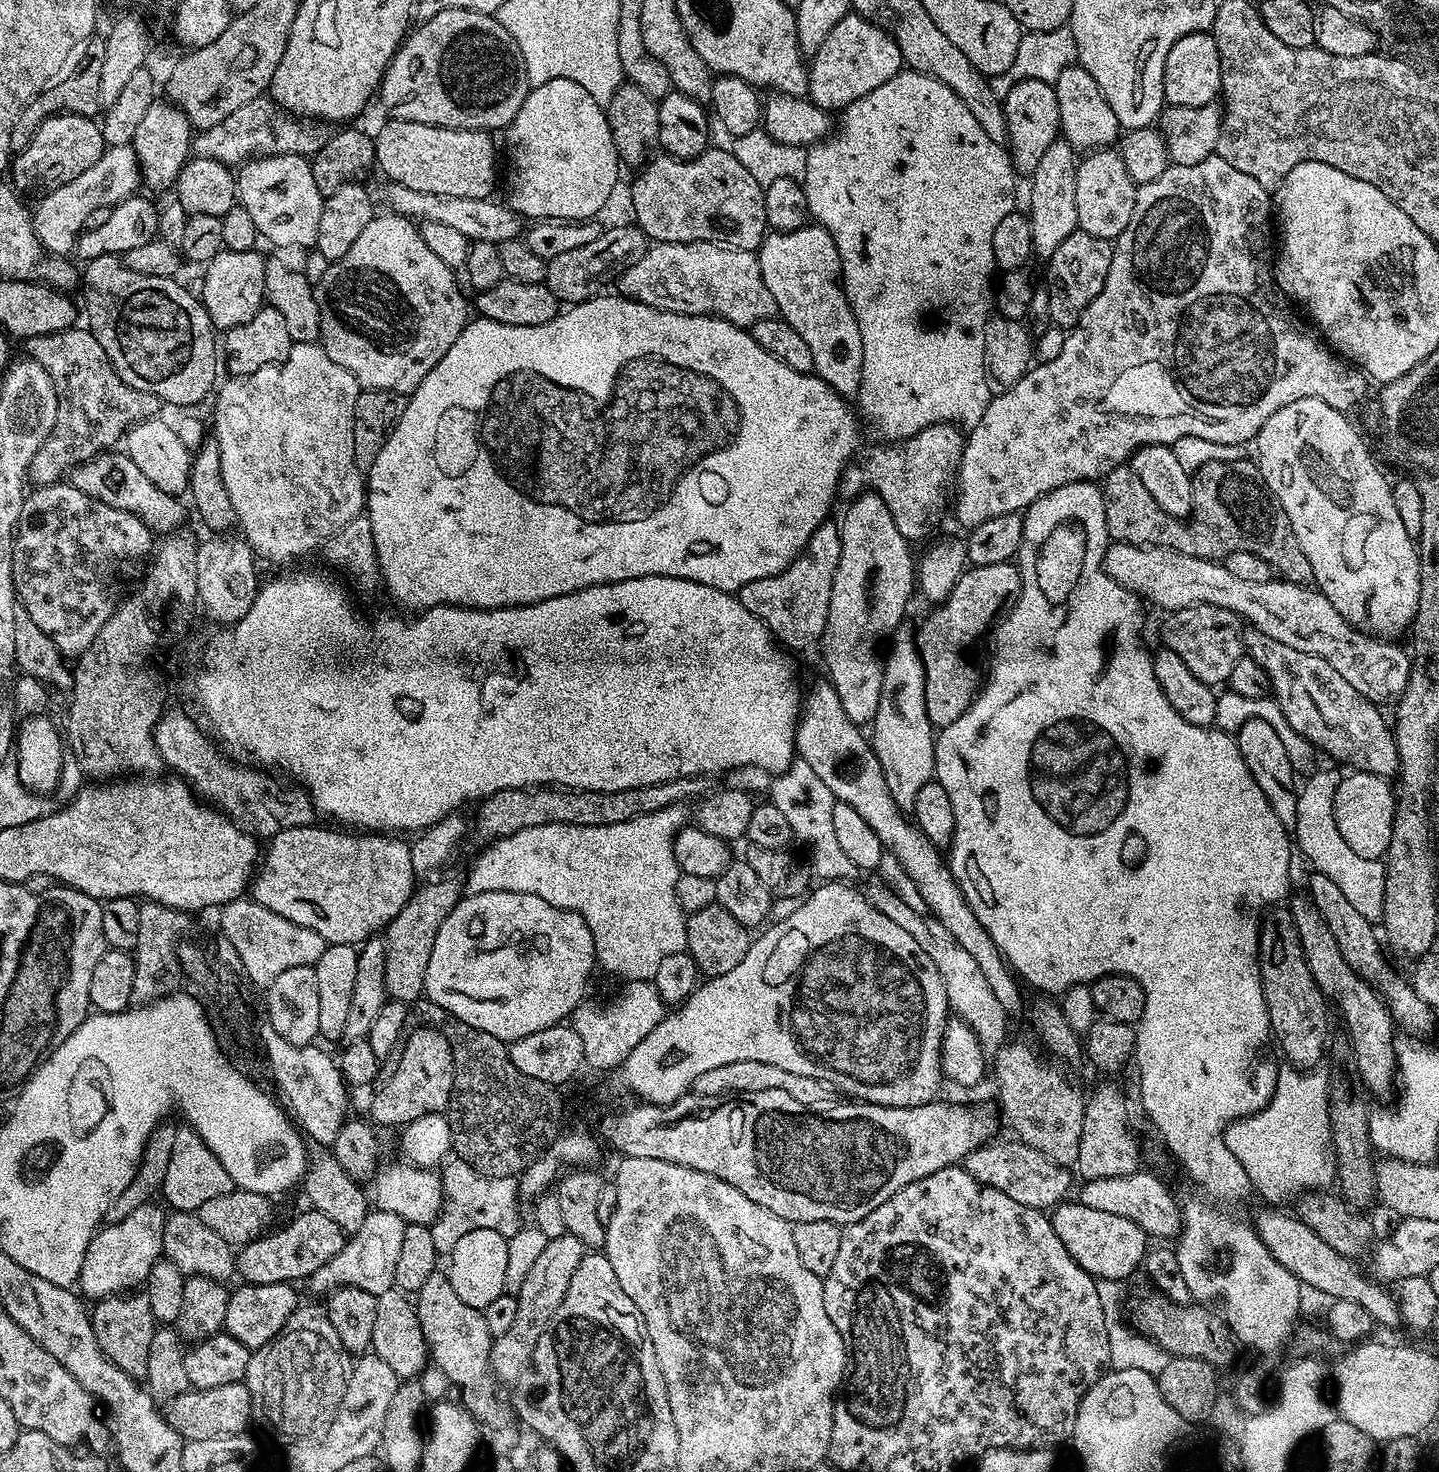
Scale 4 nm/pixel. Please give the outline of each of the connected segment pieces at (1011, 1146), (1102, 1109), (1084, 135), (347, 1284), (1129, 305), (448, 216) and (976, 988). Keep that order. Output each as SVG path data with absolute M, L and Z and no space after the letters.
M1011 1139L1005 1144L985 1142L970 1154L966 1154L962 1162L964 1171L987 1188L1006 1194L1006 1198L1014 1198L1014 1202L1022 1202L1022 1206L1041 1210L1054 1208L1067 1197L1064 1195L1072 1184L1073 1173L1067 1167L1055 1164L1038 1150L1020 1143L1019 1139Z
M1100 1084L1086 1096L1082 1138L1078 1142L1078 1158L1074 1165L1078 1176L1080 1171L1081 1181L1128 1176L1141 1167L1136 1144L1128 1133L1128 1112L1124 1109L1123 1100L1116 1084Z
M1082 66L1067 68L1054 82L1058 110L1060 111L1060 130L1062 138L1072 147L1073 153L1091 154L1108 150L1119 141L1122 129L1110 102L1102 94L1098 82Z
M369 1211L364 1225L351 1233L350 1239L318 1270L308 1277L306 1287L312 1292L331 1294L337 1288L358 1288L378 1297L394 1288L394 1265L398 1262L398 1249L402 1247L402 1234L406 1221L393 1212Z
M1215 154L1194 166L1172 164L1158 178L1137 187L1134 214L1126 230L1122 230L1122 234L1114 241L1110 274L1102 286L1102 294L1098 294L1098 298L1086 306L1076 327L1065 335L1062 350L1058 350L1058 358L1037 363L1010 390L993 395L986 406L986 414L982 414L980 421L967 433L964 451L958 463L960 497L956 500L956 520L964 530L978 527L991 516L1007 512L1019 513L1045 492L1052 492L1064 484L1099 481L1108 475L1110 469L1123 465L1133 452L1148 444L1171 446L1178 438L1189 436L1244 446L1247 440L1248 443L1255 441L1260 435L1260 427L1274 413L1282 410L1282 406L1290 406L1290 402L1298 402L1302 398L1318 398L1326 402L1326 406L1347 413L1348 408L1354 407L1363 398L1365 373L1333 354L1319 339L1316 341L1304 329L1303 322L1288 309L1289 301L1282 295L1276 282L1274 256L1272 260L1274 204L1268 201L1268 196L1269 189L1263 188L1250 175L1236 170Z
M385 183L384 196L388 199L388 204L393 213L398 216L417 218L421 221L436 220L438 223L445 223L452 226L459 233L468 236L472 242L485 240L491 244L503 242L505 240L515 240L521 235L521 217L517 215L511 207L495 208L488 204L487 199L483 200L454 200L446 196L434 196L425 192L410 190L401 184Z
M932 938L928 941L926 955L932 959L934 966L940 972L940 978L945 986L945 994L948 997L948 1007L959 1019L967 1024L981 1049L995 1050L1005 1043L1004 1030L1006 1028L1005 1012L998 1004L997 998L986 984L982 972L978 968L978 962L974 960L955 942L939 944L939 940Z

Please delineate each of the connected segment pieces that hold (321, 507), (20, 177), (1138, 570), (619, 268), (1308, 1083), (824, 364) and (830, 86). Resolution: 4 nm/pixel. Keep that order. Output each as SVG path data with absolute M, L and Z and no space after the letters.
M293 343L290 354L279 364L268 364L262 370L254 374L240 378L232 378L229 384L221 383L216 396L216 435L214 440L220 449L221 474L224 479L226 490L229 492L230 502L236 511L238 528L244 532L243 539L247 540L253 553L261 561L273 560L276 564L284 564L287 560L296 560L307 552L312 552L321 547L323 541L331 534L339 531L348 522L354 519L366 508L366 480L362 470L354 462L354 402L362 388L345 368L338 366L324 353L319 343L311 344Z
M71 114L52 116L46 122L42 122L42 126L34 134L31 142L25 146L24 151L11 161L10 173L12 172L13 180L11 183L21 193L53 192L66 186L66 182L74 182L78 174L90 170L90 166L94 166L94 162L100 160L105 147L99 123L95 119Z
M1116 540L1107 548L1102 568L1120 587L1140 596L1148 594L1166 612L1173 612L1202 604L1198 577L1200 563L1201 559L1185 556L1164 545L1139 545Z
M639 227L612 228L609 232L601 231L594 242L586 246L578 246L574 250L557 252L548 261L548 273L544 279L548 289L556 295L565 305L575 306L584 301L593 299L599 288L604 288L608 283L619 281L621 274L630 270L648 253L650 241Z
M1284 1066L1277 1071L1276 1074L1276 1090L1272 1094L1272 1099L1269 1100L1267 1106L1265 1108L1260 1109L1258 1112L1253 1112L1251 1116L1243 1117L1239 1120L1232 1121L1231 1124L1228 1125L1224 1130L1223 1134L1223 1142L1226 1147L1232 1151L1232 1157L1236 1160L1240 1161L1240 1165L1246 1170L1246 1174L1248 1175L1248 1183L1251 1185L1253 1189L1257 1188L1258 1191L1261 1192L1262 1195L1265 1196L1266 1201L1274 1202L1270 1200L1280 1200L1284 1196L1284 1190L1287 1186L1294 1186L1296 1184L1304 1184L1310 1188L1310 1190L1315 1189L1312 1188L1315 1184L1324 1184L1328 1180L1328 1160L1324 1157L1324 1146L1322 1144L1322 1138L1324 1136L1327 1137L1329 1135L1329 1124L1328 1124L1328 1091L1329 1089L1326 1087L1326 1080L1324 1082L1323 1078L1320 1076L1312 1076L1316 1074L1309 1074L1304 1070L1297 1070L1292 1066Z
M817 224L792 232L772 232L760 245L757 260L760 277L775 300L779 315L798 330L809 346L815 375L840 396L855 397L861 386L864 347L844 293L840 255L832 236Z
M855 14L843 16L824 39L819 52L811 57L808 68L808 96L823 110L843 110L856 100L870 94L882 82L894 78L901 71L898 46L880 28Z

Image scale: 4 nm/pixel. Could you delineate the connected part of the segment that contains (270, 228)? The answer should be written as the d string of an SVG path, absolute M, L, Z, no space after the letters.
M305 157L253 158L239 169L236 190L239 203L249 212L257 233L263 239L265 236L280 248L307 249L315 245L322 198L318 186L314 186L311 163Z

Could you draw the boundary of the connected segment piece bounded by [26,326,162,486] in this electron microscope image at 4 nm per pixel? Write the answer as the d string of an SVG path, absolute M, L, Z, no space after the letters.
M73 326L65 332L49 332L47 334L29 335L27 355L37 360L50 378L57 395L57 417L54 419L52 432L41 444L41 448L33 456L27 469L27 479L36 486L60 484L80 464L93 460L102 452L115 449L124 439L124 433L134 424L141 424L143 420L150 420L161 415L162 401L149 392L134 390L114 370L108 361L106 350L98 342L98 338L87 327Z

